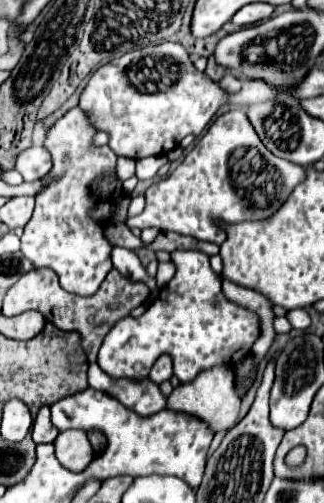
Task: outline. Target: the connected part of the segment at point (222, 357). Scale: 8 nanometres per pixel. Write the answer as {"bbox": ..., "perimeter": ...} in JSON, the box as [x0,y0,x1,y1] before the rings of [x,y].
{"bbox":[98,250,258,382],"perimeter":[[[196,250],[188,252],[174,252],[172,262],[176,264],[174,278],[160,290],[158,296],[148,310],[140,318],[126,316],[120,320],[104,338],[100,352],[98,352],[98,364],[104,372],[108,372],[114,378],[144,378],[154,360],[168,352],[174,362],[174,376],[178,376],[180,382],[190,382],[200,370],[206,370],[214,364],[228,364],[234,366],[240,362],[252,348],[254,340],[258,338],[258,318],[254,312],[244,310],[238,304],[232,304],[222,294],[222,280],[216,272],[212,272],[208,256]]]}

